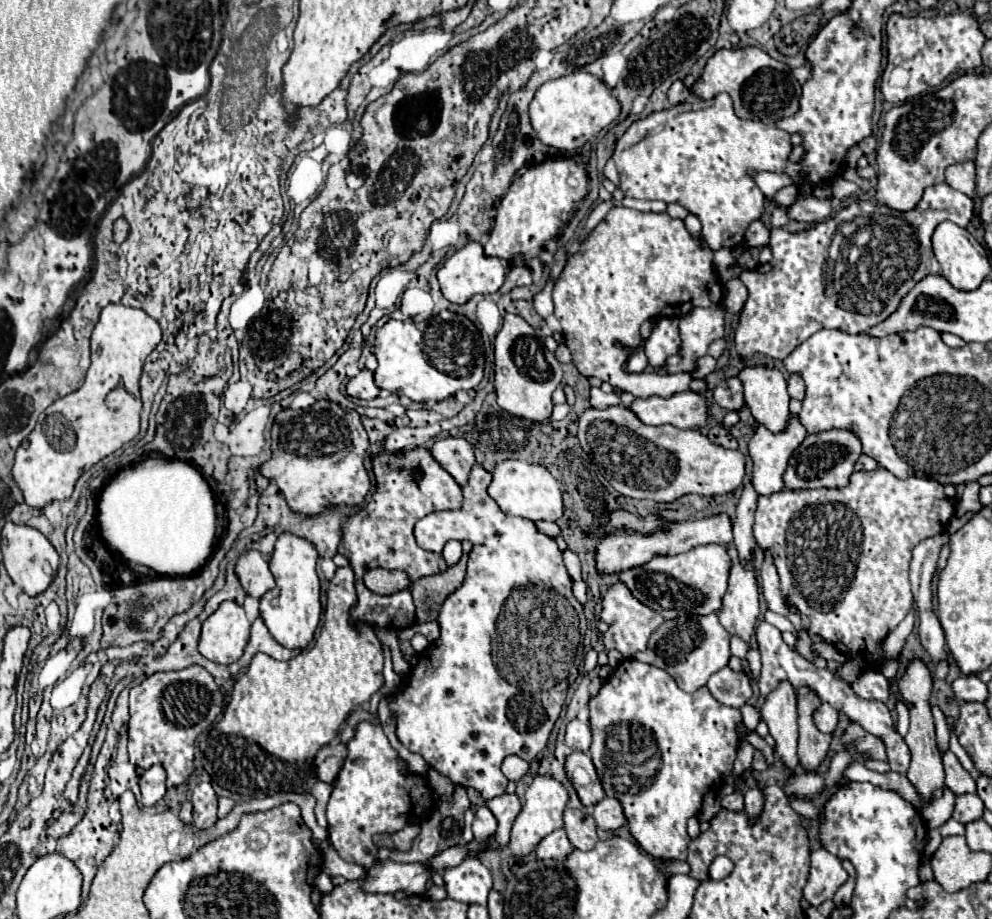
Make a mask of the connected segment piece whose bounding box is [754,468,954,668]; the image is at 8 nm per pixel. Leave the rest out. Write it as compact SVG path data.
M876 468L872 472L854 472L850 476L850 484L844 488L780 490L780 492L770 494L770 496L760 496L758 508L756 508L756 518L754 518L754 538L762 550L770 548L770 552L774 552L774 562L776 562L776 568L780 574L782 596L784 596L784 600L790 600L790 604L798 604L798 610L808 616L812 634L820 634L830 644L834 644L840 652L848 654L852 660L858 660L858 664L862 664L862 668L868 668L870 664L878 664L884 638L888 636L890 630L894 630L898 626L898 622L902 622L906 618L906 614L912 608L914 598L910 580L908 580L908 564L910 564L914 546L924 538L930 538L930 536L944 532L952 514L954 514L954 506L946 498L942 484L938 484L936 480L926 480L920 476L910 476L906 480L898 480L896 476L890 476L890 472L886 472L884 468Z

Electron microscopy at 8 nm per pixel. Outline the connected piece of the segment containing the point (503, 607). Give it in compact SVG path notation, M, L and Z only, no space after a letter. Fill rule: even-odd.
M476 464L468 484L462 488L462 508L424 516L414 528L416 542L424 550L438 552L452 538L470 540L474 548L462 586L442 604L438 616L440 638L420 654L418 664L412 668L412 676L408 674L404 678L402 690L398 690L392 700L392 710L398 720L398 740L454 784L476 788L484 800L504 794L504 776L518 782L528 772L528 762L544 750L566 702L568 686L578 676L586 630L582 604L572 594L572 578L568 576L562 562L562 550L554 538L538 532L530 520L506 516L498 504L490 500L486 492L488 484L490 472Z

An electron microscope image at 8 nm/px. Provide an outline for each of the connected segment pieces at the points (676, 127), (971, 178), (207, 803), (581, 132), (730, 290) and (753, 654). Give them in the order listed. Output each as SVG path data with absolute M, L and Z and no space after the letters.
M726 92L712 98L712 104L702 110L690 110L676 116L670 116L668 112L662 116L668 116L666 120L660 120L658 128L648 132L640 142L626 150L616 150L612 160L620 174L620 190L624 196L632 198L644 198L644 200L664 200L664 202L678 202L684 208L688 208L692 214L696 214L702 222L702 234L706 244L712 250L718 248L738 248L744 244L744 232L748 224L762 214L764 206L764 194L754 184L752 172L778 172L788 174L794 184L802 182L802 164L790 162L792 142L790 134L776 128L766 126L764 122L756 120L742 120L732 112L732 102Z
M960 162L960 164L946 168L946 184L964 192L966 196L974 198L974 192L976 192L974 162Z
M202 782L192 790L192 806L194 806L192 818L194 818L196 828L202 828L202 830L210 828L218 820L216 800L218 796L208 782Z
M572 72L558 80L550 80L538 88L530 102L530 122L540 142L558 150L576 150L590 142L592 134L608 128L620 114L620 104L612 90L596 76Z
M738 278L726 282L726 292L724 292L722 305L727 312L738 314L748 298L748 290Z
M748 648L748 652L746 652L746 662L748 662L748 668L750 668L750 672L758 678L760 676L760 652L756 650L756 648Z

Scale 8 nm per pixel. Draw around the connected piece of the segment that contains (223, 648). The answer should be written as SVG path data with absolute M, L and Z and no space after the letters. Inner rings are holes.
M226 600L212 616L204 620L198 646L200 654L208 660L218 664L232 664L242 656L248 638L250 622L244 608L234 600Z

